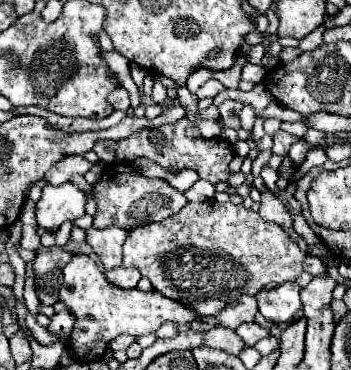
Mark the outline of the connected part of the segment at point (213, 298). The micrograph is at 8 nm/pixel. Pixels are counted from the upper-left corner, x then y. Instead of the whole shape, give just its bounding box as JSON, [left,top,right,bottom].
[124,199,306,315]

